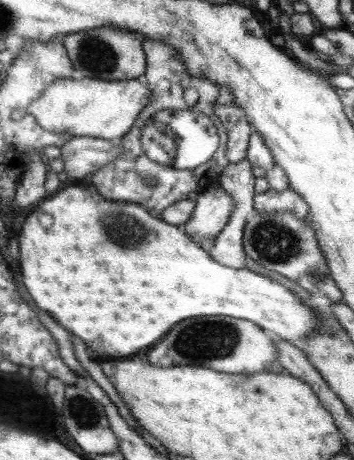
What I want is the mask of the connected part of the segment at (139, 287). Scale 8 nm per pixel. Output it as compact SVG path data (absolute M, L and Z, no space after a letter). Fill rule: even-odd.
M66 187L54 197L42 201L20 225L17 242L22 283L38 309L46 311L68 333L80 337L90 349L104 351L108 345L108 349L112 349L110 357L132 355L154 345L174 323L188 317L220 315L248 321L267 334L298 346L320 327L312 306L304 304L268 276L253 273L247 268L224 267L210 259L208 252L202 250L185 231L152 217L141 205L98 201L96 193L88 193L82 187ZM144 233L148 233L148 245L140 243L136 249L124 249L138 243Z

